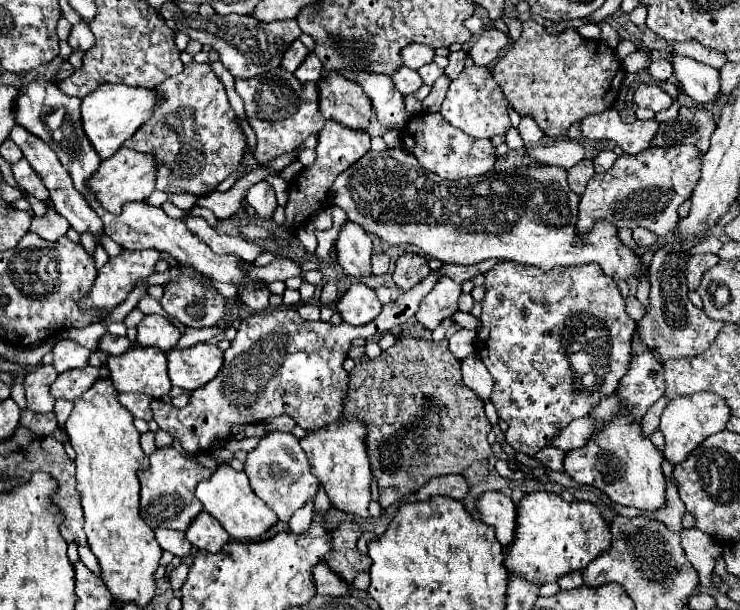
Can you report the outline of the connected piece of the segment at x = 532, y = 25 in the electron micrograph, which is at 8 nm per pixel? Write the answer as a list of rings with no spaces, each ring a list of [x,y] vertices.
[[[526,20],[522,24],[522,36],[502,52],[492,68],[492,76],[520,116],[534,116],[544,134],[560,138],[566,136],[576,120],[600,114],[614,106],[626,70],[616,58],[614,48],[604,40],[584,40],[576,28],[550,34],[542,24]]]

